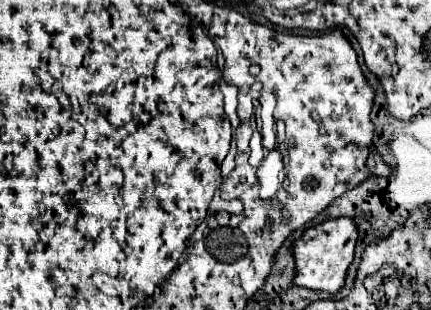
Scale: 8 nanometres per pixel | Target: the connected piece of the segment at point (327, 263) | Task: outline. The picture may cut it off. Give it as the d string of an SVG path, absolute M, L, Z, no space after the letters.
M339 217L325 221L305 233L305 241L299 239L293 247L295 255L295 279L293 283L299 287L307 287L313 291L323 291L323 293L337 293L345 285L345 275L347 269L355 257L355 245L359 239L357 223L351 217Z

